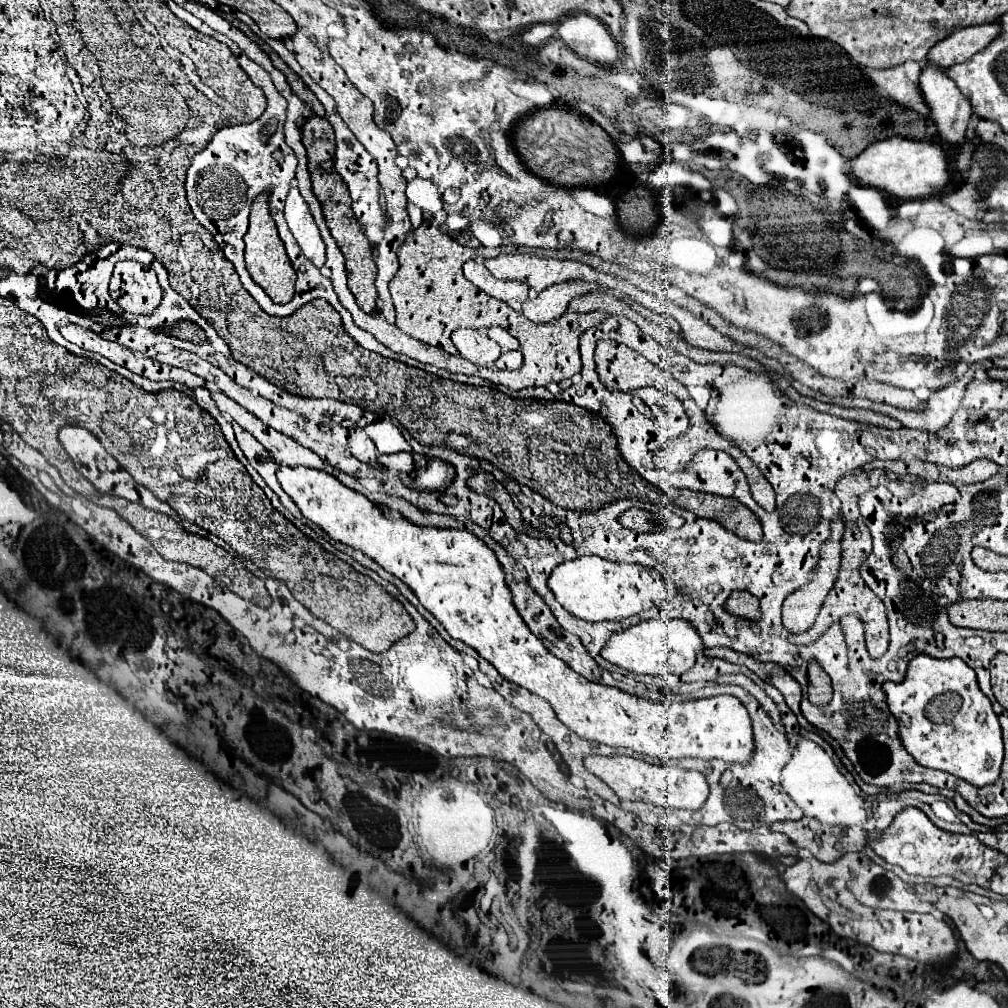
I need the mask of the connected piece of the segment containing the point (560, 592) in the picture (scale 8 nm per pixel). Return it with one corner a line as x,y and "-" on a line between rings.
589,555
573,561
565,561
555,567
549,577
549,589
555,593
555,599
575,617
591,623
599,621
623,621
633,615
639,615
645,609
645,597
653,603
665,603
677,593
675,585
665,585
665,581
647,567
641,565
623,565
605,561
601,557

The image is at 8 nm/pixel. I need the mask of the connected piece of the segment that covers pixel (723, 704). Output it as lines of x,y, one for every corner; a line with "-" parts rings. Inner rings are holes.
279,465
277,481
281,483
283,491
293,499
299,507
301,515
311,521
313,525
321,527
333,541
349,545
353,549
363,551
375,563
379,563
385,571
401,579
421,601
421,605
435,615
435,619
445,627
445,631
465,641
473,647
483,659
487,659
507,681
513,681
535,695
541,695
549,701
557,713
557,717
575,731
581,739
603,743
609,747
627,747
637,753
655,757
655,759
721,759
727,763
749,763
755,755
755,739
753,739
753,725
747,707
731,695
717,695
709,699
695,699
685,703
653,703
647,699
639,699
635,695
623,693
615,687
605,687
601,683
593,683
583,675
575,673
567,667
565,661
555,657
529,629
519,617
519,611
513,605
511,587
505,579
503,565
499,565
495,553
475,535
469,531
457,529
439,529
439,527
419,527
413,521
405,521
399,511
375,505
365,495
343,487
333,475
323,473
319,469
297,467
289,469

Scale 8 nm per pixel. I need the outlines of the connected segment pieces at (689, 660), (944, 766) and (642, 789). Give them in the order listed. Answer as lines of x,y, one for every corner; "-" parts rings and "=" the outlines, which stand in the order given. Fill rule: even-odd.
669,619
669,621
641,621
635,627
629,627
621,633
611,635
607,645
603,647
603,657
629,673
641,675
665,675
675,673
683,675
695,665
697,653
703,649
703,639
693,629
691,621
683,619
=
925,653
917,655
909,663
907,677
897,685
887,681
883,685
889,701
891,713
899,719
899,737
905,749
925,767
947,771
975,787
993,785
999,779
999,767
1003,763
1003,737
999,717
991,707
989,697
979,689
975,671
957,657
951,659
935,659
=
589,755
585,757
585,767
593,775
597,775
601,781
605,781
619,799
625,801
643,801
657,807
669,807
669,809
691,809
697,811
705,805
709,797
709,785
705,781
705,775
697,771
687,771
673,767
671,763
663,765
651,765
635,757
625,755
613,755
613,757
601,757
601,755

